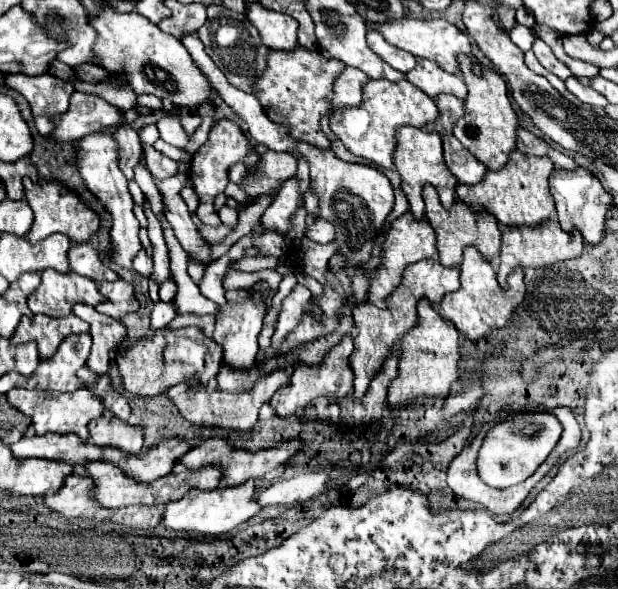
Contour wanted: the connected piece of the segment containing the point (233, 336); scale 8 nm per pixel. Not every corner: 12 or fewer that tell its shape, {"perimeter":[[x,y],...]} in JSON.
{"perimeter":[[254,300],[226,302],[216,314],[214,340],[224,362],[248,370],[268,308]]}

